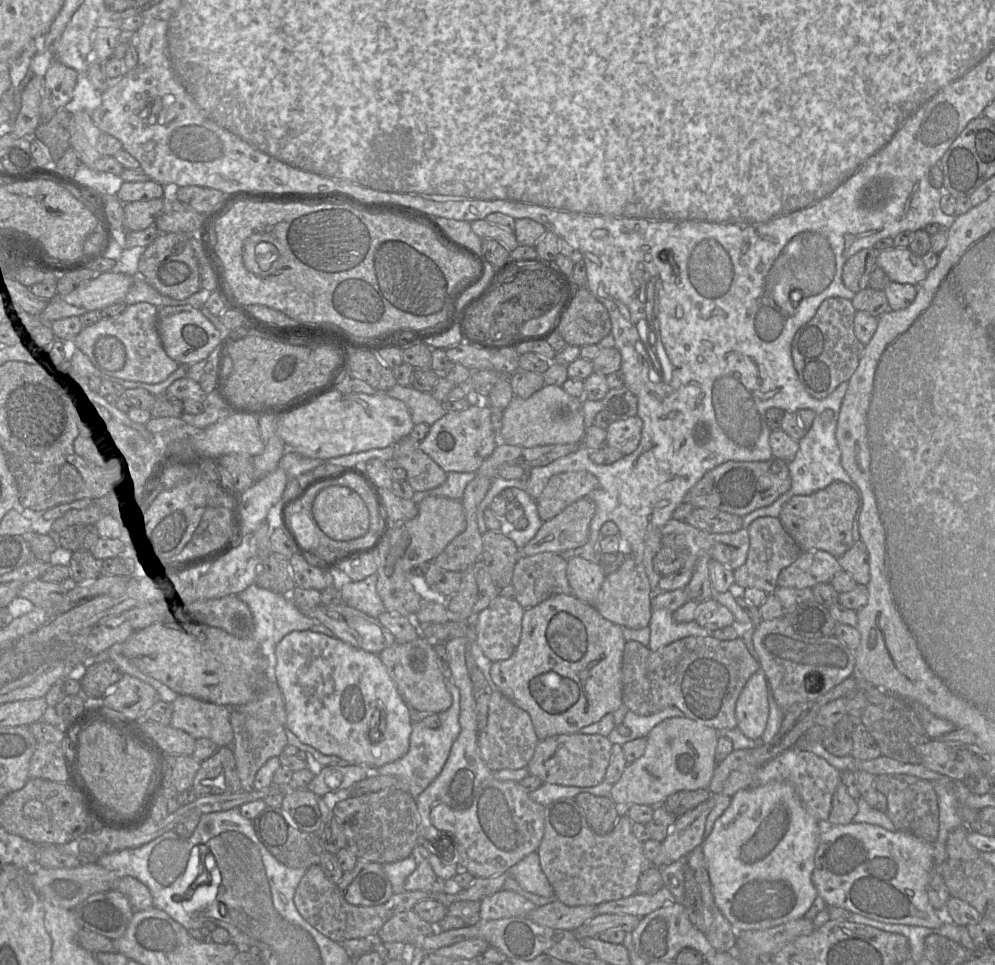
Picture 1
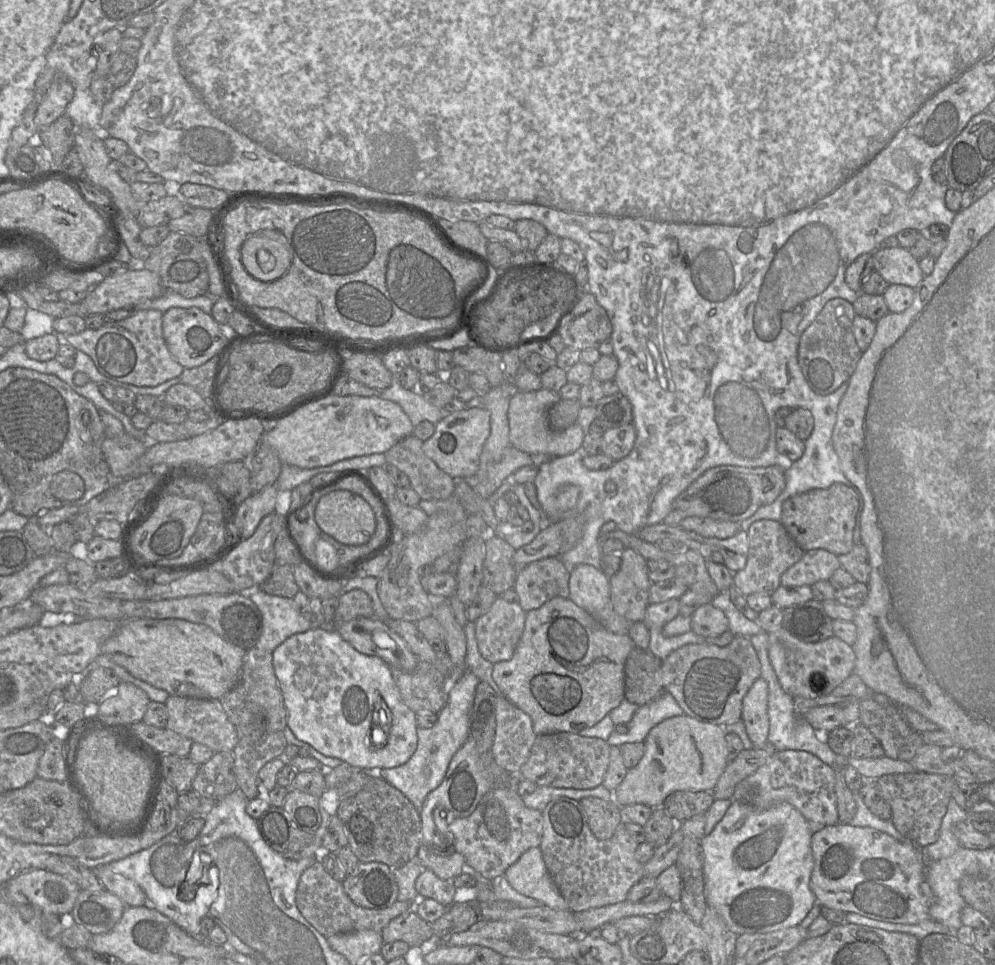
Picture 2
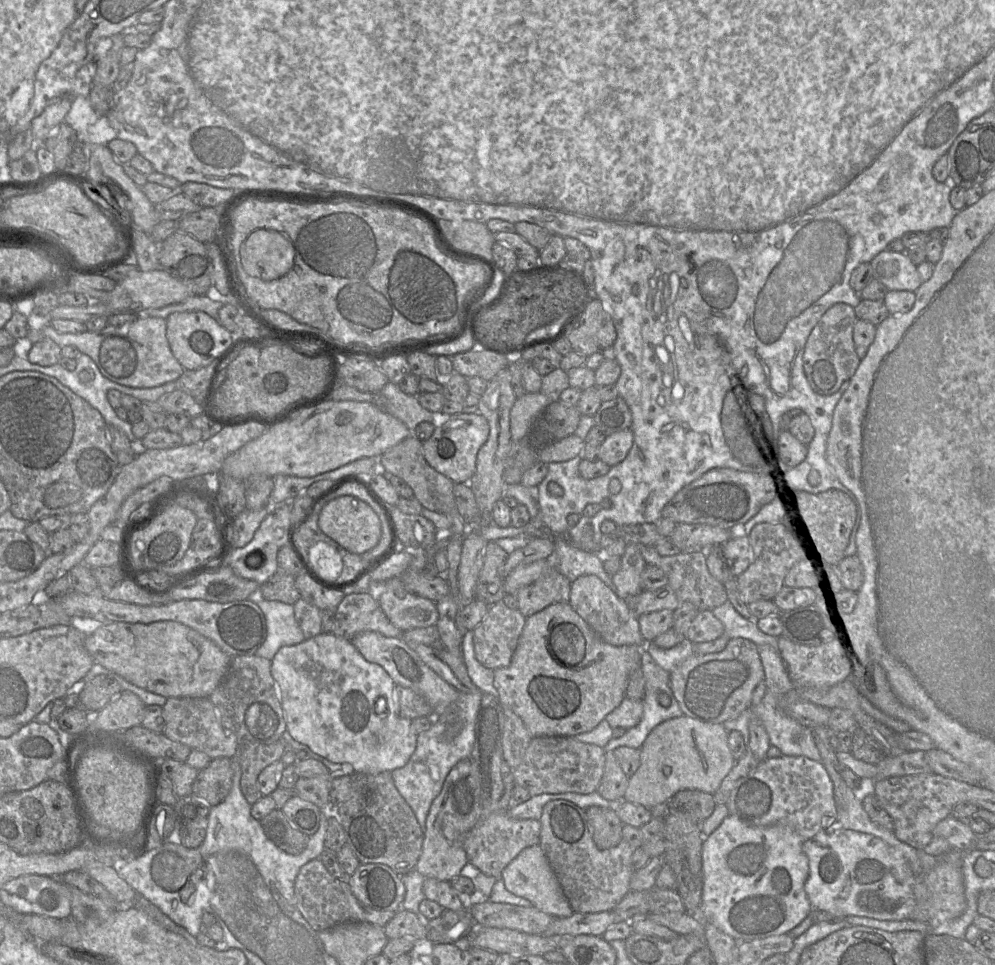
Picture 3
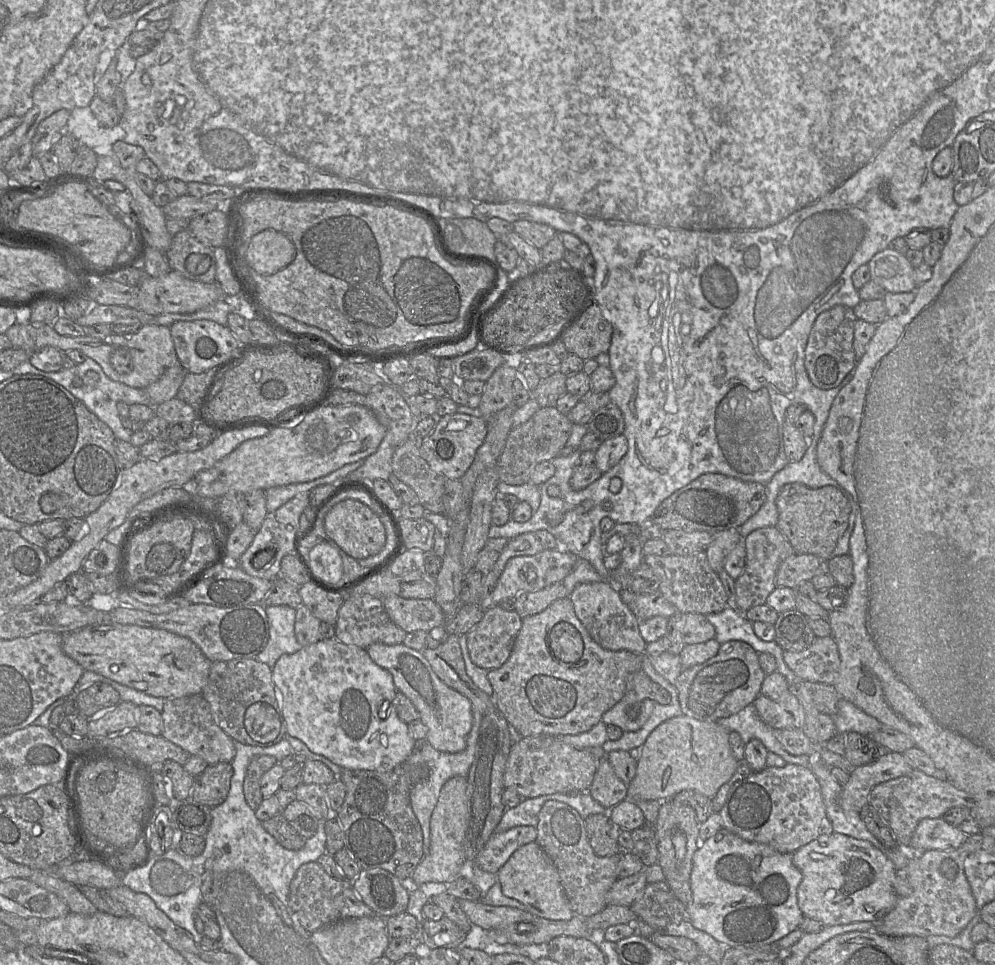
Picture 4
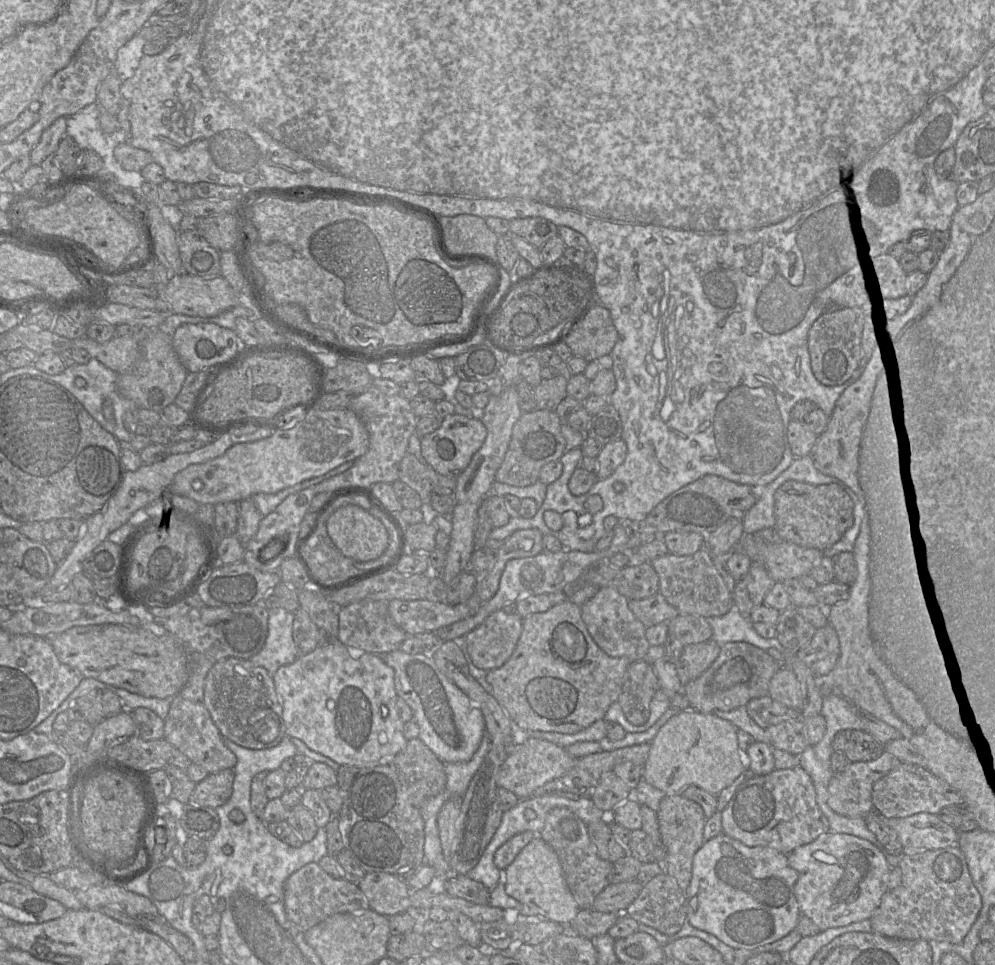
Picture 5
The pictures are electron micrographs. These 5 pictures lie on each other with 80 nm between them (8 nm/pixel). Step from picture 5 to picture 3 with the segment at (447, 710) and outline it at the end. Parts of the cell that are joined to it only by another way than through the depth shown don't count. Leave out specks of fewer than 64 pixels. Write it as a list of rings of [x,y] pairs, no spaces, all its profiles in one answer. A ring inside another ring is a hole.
[[[366,631],[354,636],[351,642],[367,661],[382,666],[397,686],[410,688],[423,697],[431,706],[434,717],[444,714],[458,699],[460,692],[426,665],[402,637],[386,637],[379,632]]]

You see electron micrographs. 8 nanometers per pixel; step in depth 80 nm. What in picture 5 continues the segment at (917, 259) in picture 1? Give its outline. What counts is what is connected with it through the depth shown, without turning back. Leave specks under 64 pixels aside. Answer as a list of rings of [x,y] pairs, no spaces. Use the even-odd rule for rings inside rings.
[[[892,253],[878,257],[869,266],[871,285],[879,288],[886,296],[902,296],[909,292],[909,274],[903,269],[899,258]]]

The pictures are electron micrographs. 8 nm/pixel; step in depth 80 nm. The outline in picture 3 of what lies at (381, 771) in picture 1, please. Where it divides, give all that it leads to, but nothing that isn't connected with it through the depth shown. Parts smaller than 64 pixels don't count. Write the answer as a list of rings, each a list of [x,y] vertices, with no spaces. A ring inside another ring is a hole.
[[[480,691],[460,693],[444,714],[433,718],[430,729],[418,734],[416,749],[409,761],[390,772],[397,790],[412,808],[424,833],[429,809],[441,792],[448,773],[459,761],[470,757],[481,696]]]

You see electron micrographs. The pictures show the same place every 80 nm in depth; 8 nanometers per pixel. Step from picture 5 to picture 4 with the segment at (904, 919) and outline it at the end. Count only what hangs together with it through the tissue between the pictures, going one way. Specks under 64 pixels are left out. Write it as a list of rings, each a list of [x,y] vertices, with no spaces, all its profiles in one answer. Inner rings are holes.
[[[930,850],[918,853],[908,865],[898,871],[906,872],[912,894],[899,897],[894,908],[873,921],[874,930],[889,936],[947,936],[960,934],[977,913],[975,898],[964,870],[969,852]]]

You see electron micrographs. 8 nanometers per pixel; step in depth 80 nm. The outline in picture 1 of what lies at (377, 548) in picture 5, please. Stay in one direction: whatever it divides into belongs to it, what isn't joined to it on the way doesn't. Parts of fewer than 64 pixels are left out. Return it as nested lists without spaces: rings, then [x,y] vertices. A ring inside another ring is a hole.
[[[347,487],[322,489],[314,499],[312,514],[320,530],[337,541],[362,537],[370,527],[370,513],[365,502]]]

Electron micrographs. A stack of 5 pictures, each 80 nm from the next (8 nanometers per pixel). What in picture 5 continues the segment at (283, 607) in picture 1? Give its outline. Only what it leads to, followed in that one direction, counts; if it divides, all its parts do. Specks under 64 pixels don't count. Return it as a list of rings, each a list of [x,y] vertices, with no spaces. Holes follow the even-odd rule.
[[[283,608],[270,609],[265,644],[250,658],[253,664],[265,668],[272,677],[280,667],[293,663],[299,657],[293,638],[294,619],[294,612]]]

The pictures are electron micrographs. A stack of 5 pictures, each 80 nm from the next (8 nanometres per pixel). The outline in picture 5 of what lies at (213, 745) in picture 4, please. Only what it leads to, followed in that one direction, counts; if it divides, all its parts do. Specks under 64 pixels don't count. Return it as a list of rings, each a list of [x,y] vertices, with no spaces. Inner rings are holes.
[[[175,695],[164,719],[163,739],[188,757],[191,763],[201,766],[208,773],[233,769],[237,763],[235,754],[224,744],[223,736],[203,702],[193,702],[180,695]]]

